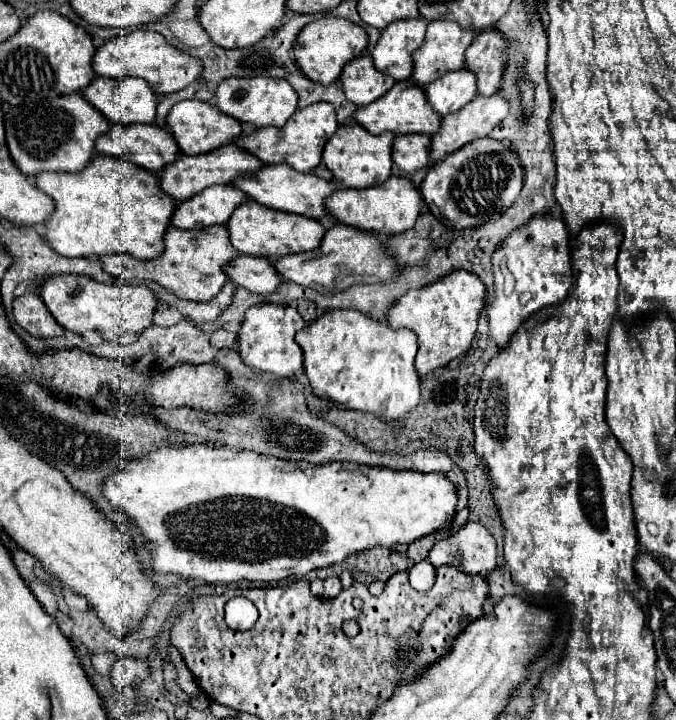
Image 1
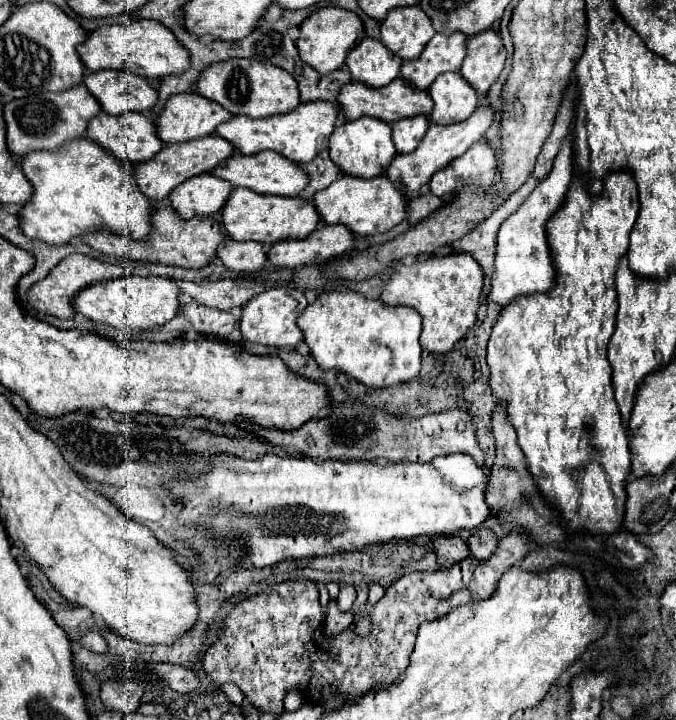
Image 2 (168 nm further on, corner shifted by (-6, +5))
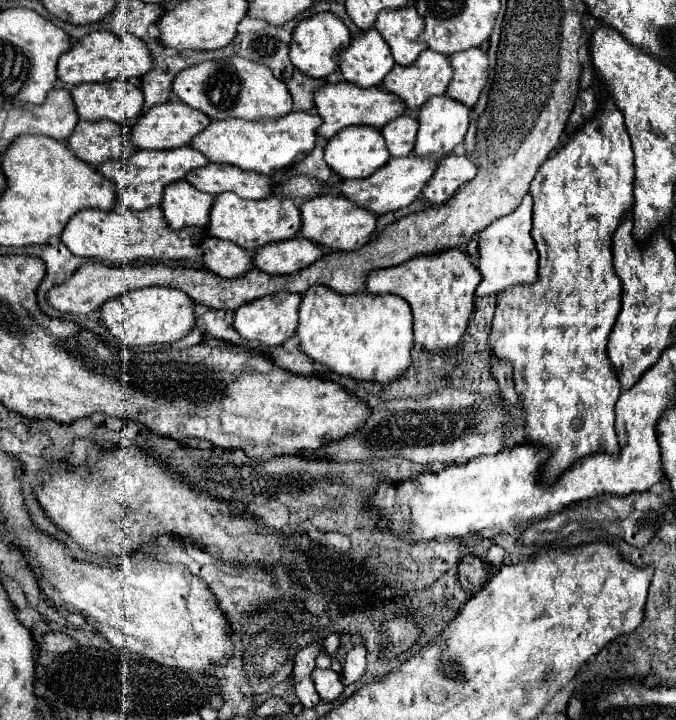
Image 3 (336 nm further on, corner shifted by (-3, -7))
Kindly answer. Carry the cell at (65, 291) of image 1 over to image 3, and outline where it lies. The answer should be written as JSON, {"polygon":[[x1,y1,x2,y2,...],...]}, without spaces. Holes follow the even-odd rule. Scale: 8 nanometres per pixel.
{"polygon":[[140,288,130,292,128,296,108,300,102,306,100,320,106,328,127,347,148,346,154,344,170,344,184,338,194,326,196,302,188,298,184,292,174,288]]}

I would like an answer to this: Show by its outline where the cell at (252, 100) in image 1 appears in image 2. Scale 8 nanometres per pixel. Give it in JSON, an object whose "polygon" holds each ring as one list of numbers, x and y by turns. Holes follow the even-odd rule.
{"polygon":[[233,58,209,66,207,72,203,72,203,76,199,76,197,80,197,92,209,100,215,100,231,114,243,114,249,118,287,114,301,104,299,84,295,84,295,78,289,72,283,72,283,68,271,64,261,64,245,58]]}

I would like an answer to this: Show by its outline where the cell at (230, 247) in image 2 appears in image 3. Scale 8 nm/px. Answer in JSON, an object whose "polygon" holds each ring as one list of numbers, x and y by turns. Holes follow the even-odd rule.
{"polygon":[[204,236,204,244,200,248,204,248,202,266,222,278,236,278,246,274,248,268,252,268,250,254,228,240]]}

